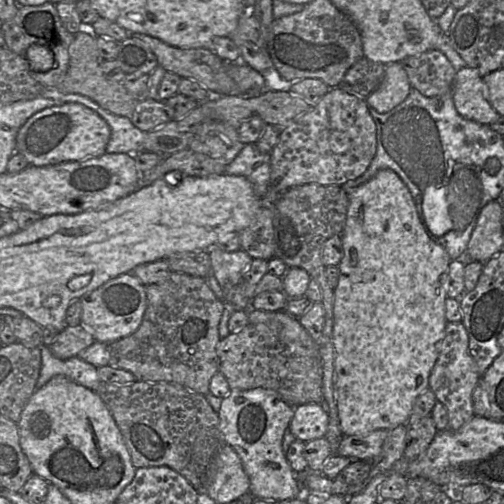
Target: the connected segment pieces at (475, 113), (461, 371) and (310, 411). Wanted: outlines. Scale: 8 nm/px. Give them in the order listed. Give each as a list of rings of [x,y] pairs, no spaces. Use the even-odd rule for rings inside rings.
[[[475,68],[457,71],[452,95],[457,112],[465,119],[490,125],[501,117],[488,101],[483,77]]]
[[[447,322],[444,338],[439,343],[438,357],[429,376],[429,389],[447,409],[448,430],[457,431],[474,417],[472,394],[480,379],[476,363],[469,353],[468,334],[463,323]]]
[[[318,403],[296,406],[289,423],[289,431],[295,439],[309,442],[324,438],[329,424],[329,415]]]

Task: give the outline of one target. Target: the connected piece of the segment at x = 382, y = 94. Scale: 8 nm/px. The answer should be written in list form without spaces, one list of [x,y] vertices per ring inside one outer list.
[[[400,62],[386,65],[379,86],[366,97],[368,106],[379,113],[387,113],[402,103],[410,93],[411,85]]]

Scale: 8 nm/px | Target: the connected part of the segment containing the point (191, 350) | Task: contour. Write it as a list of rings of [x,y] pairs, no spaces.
[[[171,272],[165,281],[145,286],[145,294],[146,309],[138,329],[107,345],[110,353],[108,366],[129,371],[138,381],[174,383],[198,394],[208,394],[210,380],[219,372],[216,348],[225,302],[216,297],[206,279],[179,272]]]

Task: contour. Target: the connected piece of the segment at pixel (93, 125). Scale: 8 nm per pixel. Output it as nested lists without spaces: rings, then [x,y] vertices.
[[[78,103],[58,104],[35,113],[22,125],[15,153],[23,155],[30,166],[38,167],[82,161],[106,153],[110,136],[108,123],[95,111]]]

